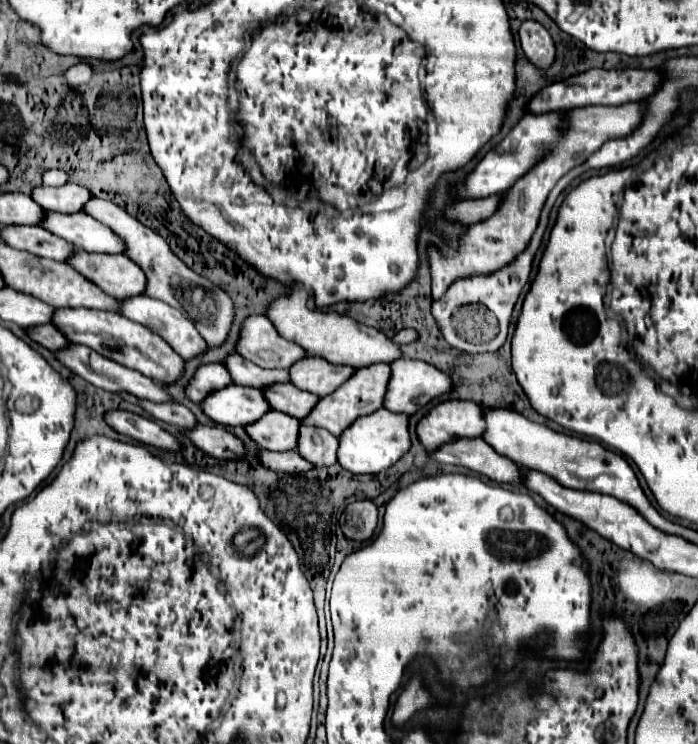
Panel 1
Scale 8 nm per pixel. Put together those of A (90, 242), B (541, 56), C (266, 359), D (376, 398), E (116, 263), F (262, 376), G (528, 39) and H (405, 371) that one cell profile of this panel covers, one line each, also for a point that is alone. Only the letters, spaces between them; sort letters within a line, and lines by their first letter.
A
B G
C
D
E
F
H

